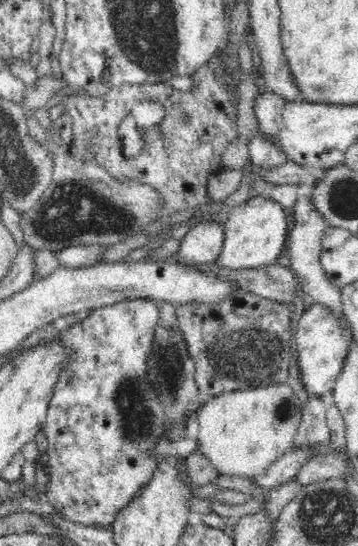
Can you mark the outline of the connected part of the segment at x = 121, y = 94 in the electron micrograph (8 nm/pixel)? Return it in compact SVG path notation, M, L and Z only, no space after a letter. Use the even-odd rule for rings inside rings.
M218 53L205 66L190 74L194 86L186 93L165 83L121 84L96 98L65 93L55 100L65 106L72 117L72 140L65 149L75 159L96 163L122 182L139 180L157 190L165 200L163 207L157 210L157 220L161 224L167 223L176 212L203 205L209 198L209 176L222 166L222 152L239 134L236 106L240 79L233 82L226 74L225 60L224 53ZM144 100L161 101L165 112L163 123L140 136L144 146L138 156L126 158L118 128L129 112Z

